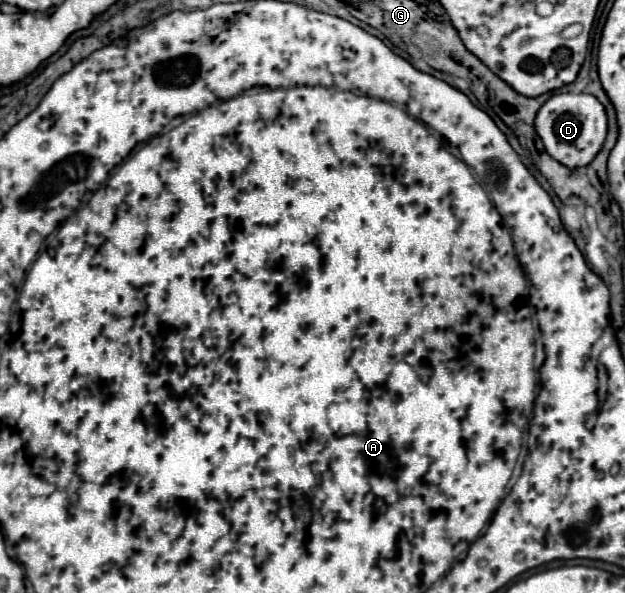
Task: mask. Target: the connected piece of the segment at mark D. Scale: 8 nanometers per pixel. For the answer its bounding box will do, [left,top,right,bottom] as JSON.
[535,93,607,169]

